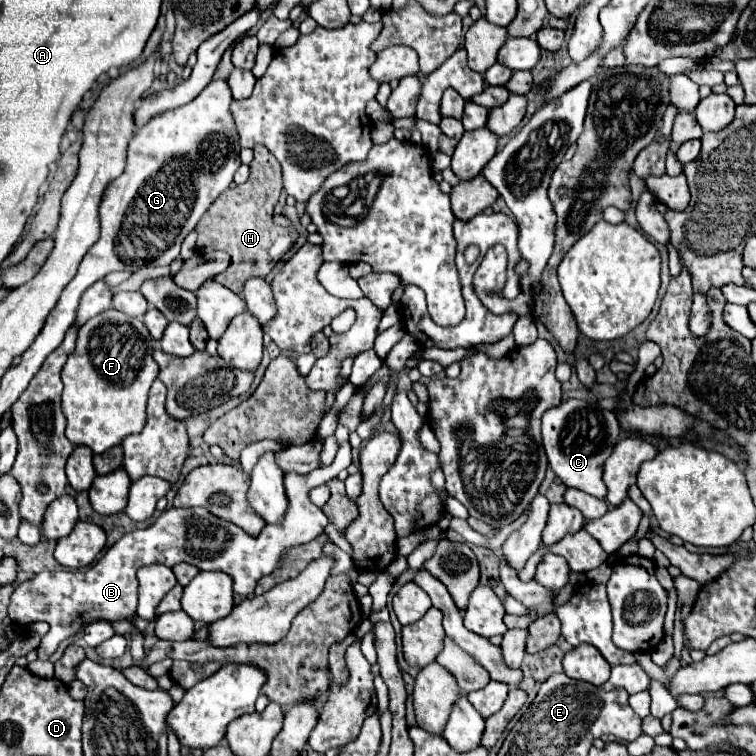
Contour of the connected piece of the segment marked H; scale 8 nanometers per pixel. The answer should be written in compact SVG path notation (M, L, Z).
M255 147L255 159L251 161L251 177L247 183L237 185L221 193L217 203L209 207L197 225L197 251L209 253L223 249L231 255L231 267L217 275L217 281L229 287L233 293L241 293L243 283L251 277L267 277L275 263L297 241L293 227L279 227L271 221L273 209L281 195L281 167L273 159L267 147Z

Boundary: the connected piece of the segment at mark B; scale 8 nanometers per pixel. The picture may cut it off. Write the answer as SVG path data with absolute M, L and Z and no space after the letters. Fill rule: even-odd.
M338 425L335 436L339 441L339 451L335 461L329 467L319 467L311 471L307 477L303 475L284 474L284 485L289 499L289 509L279 525L265 525L263 531L253 537L247 535L237 525L223 521L203 507L195 509L167 509L161 513L161 517L151 523L145 529L137 529L133 533L123 535L113 547L107 549L107 553L91 565L87 571L43 571L37 573L33 579L21 583L15 593L11 595L9 605L9 617L13 621L29 623L29 621L47 621L51 625L49 633L43 637L39 645L39 659L49 659L57 645L79 631L83 623L105 619L131 619L135 617L137 609L137 571L143 565L161 563L167 567L173 567L177 563L191 563L199 567L201 571L225 571L233 577L233 589L239 595L251 595L257 581L265 575L269 575L271 569L279 567L279 559L283 557L283 551L287 547L295 547L299 543L307 543L323 533L327 525L327 517L319 507L315 507L307 493L313 487L319 487L327 483L329 479L335 479L335 475L351 465L351 445L349 445L348 429ZM193 541L193 551L185 551L185 543Z

